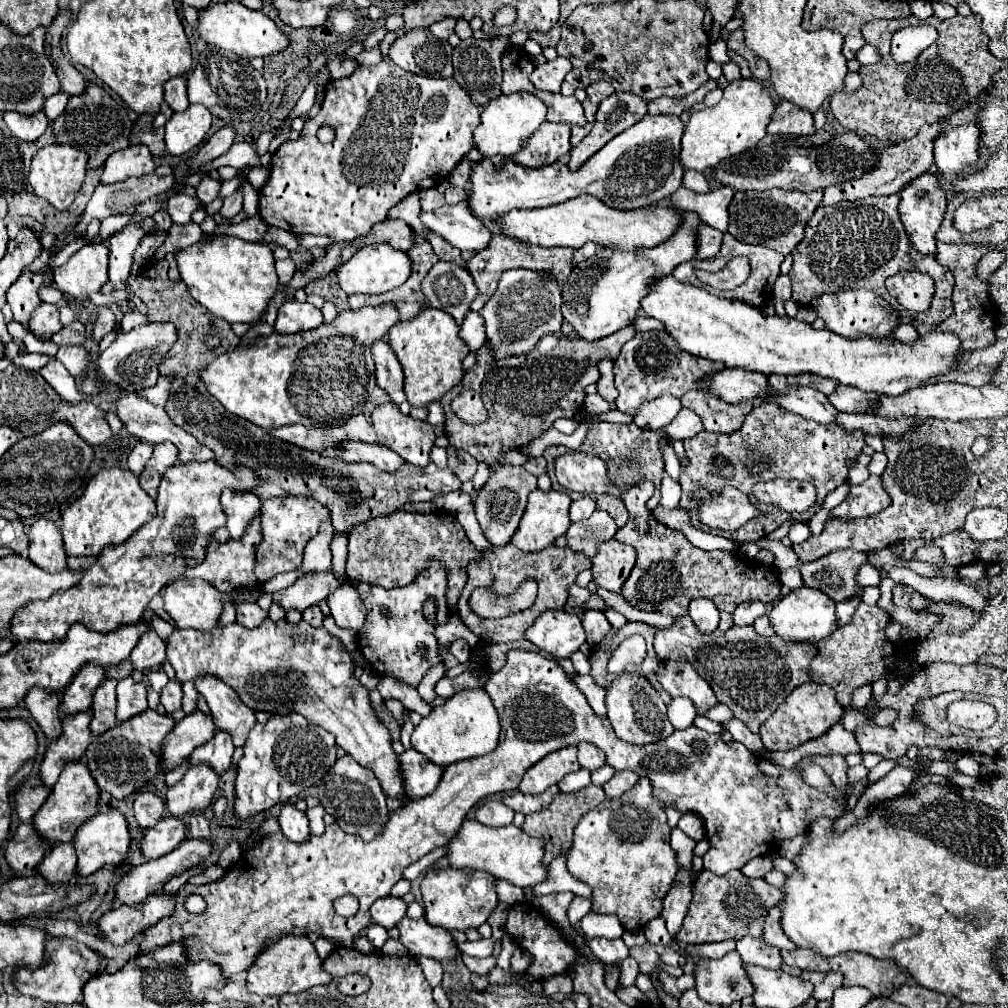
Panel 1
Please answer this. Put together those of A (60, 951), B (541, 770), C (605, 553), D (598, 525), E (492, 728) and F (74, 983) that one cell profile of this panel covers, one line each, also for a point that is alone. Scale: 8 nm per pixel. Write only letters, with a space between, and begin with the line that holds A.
A F
B
C
D
E

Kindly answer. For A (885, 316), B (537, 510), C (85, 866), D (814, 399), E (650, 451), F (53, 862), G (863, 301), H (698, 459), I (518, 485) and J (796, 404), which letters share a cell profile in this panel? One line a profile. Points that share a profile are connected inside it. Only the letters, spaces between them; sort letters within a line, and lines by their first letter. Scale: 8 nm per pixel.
A G
B
C
D J
E
F
H
I

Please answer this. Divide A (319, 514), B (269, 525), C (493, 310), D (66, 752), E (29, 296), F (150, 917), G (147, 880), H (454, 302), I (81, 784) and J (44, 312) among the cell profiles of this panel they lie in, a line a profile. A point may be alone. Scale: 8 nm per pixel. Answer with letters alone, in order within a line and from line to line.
A B
C
D
E
F
G
H
I
J

